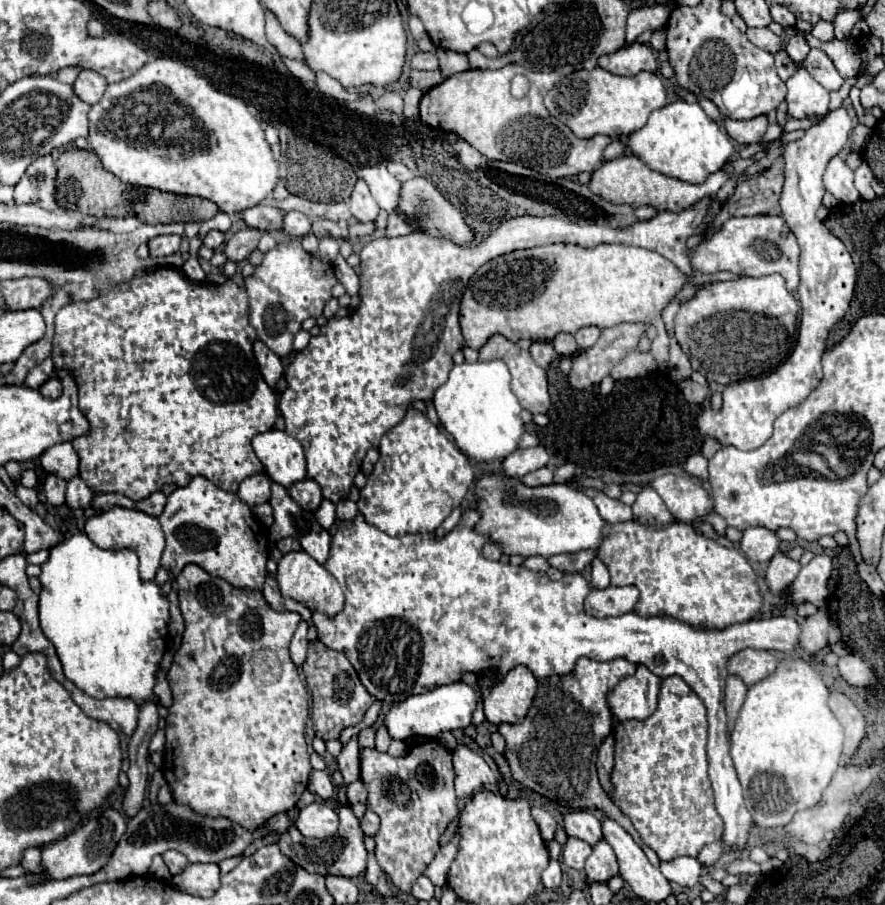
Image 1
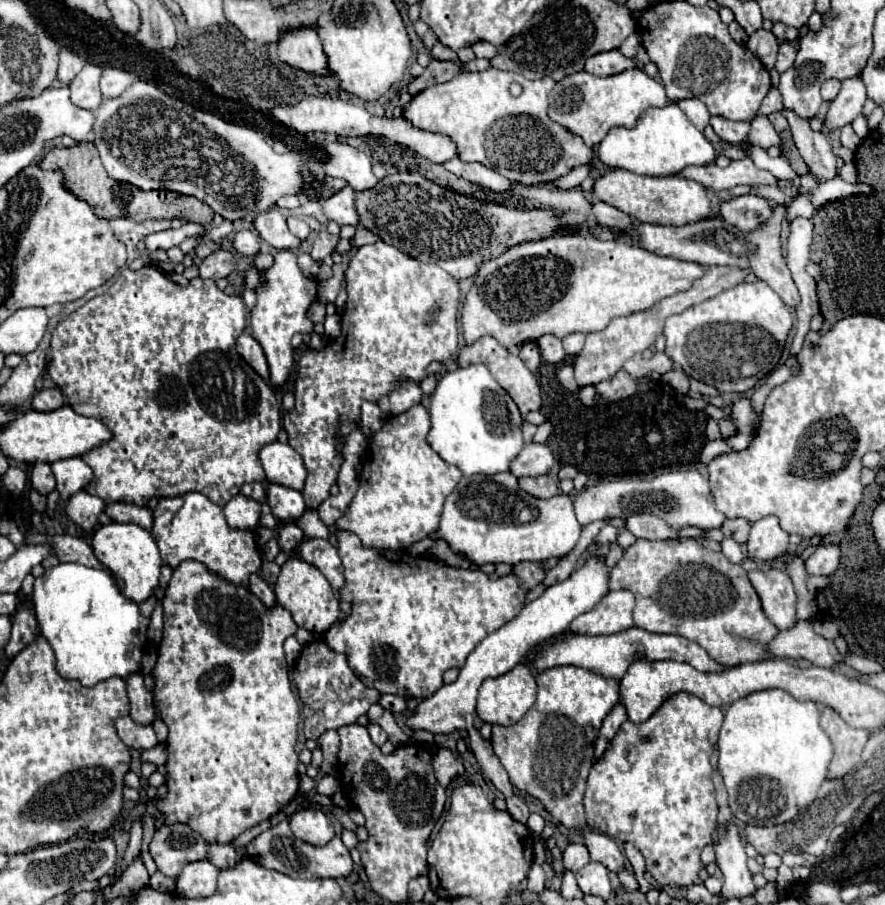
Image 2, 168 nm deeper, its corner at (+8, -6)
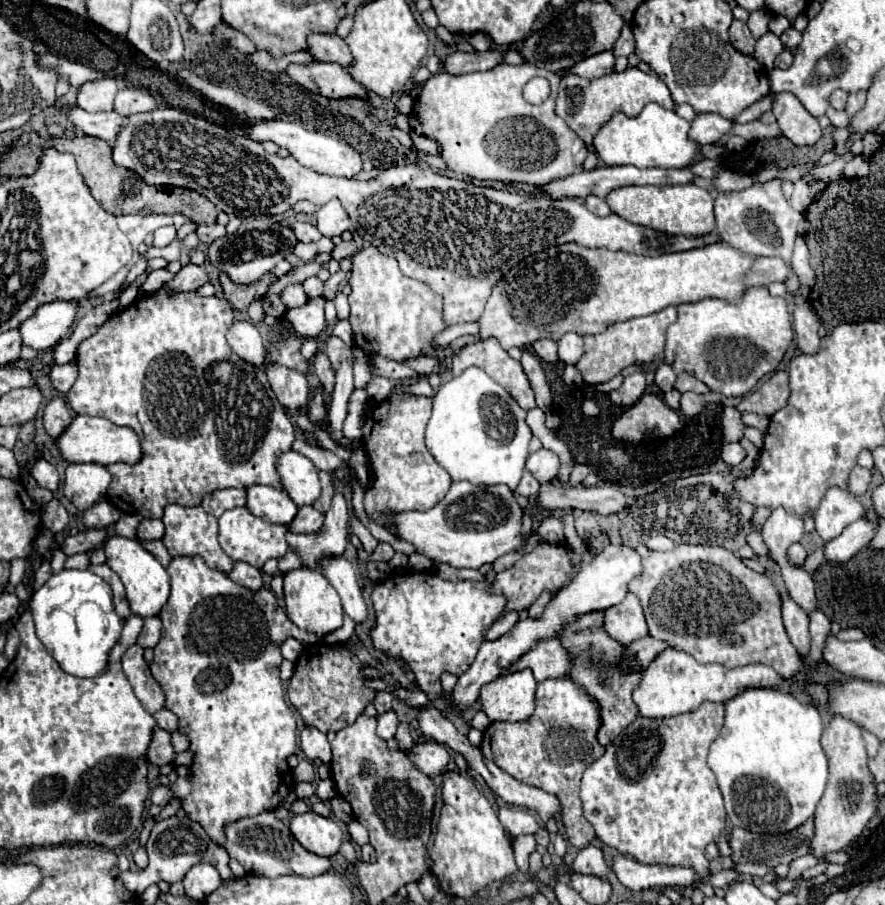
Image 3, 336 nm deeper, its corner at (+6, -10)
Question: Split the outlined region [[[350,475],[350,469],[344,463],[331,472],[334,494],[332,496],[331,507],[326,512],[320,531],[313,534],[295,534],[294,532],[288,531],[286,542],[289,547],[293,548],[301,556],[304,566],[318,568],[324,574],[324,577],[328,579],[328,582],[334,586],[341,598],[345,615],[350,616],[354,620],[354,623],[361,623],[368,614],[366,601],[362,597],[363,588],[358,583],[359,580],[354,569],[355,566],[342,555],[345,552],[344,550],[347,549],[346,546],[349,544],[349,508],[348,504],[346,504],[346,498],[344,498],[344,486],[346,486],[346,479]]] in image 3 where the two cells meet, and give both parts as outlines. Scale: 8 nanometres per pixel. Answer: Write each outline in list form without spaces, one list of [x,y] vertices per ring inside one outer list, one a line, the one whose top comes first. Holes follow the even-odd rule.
[[[342,463],[333,472],[331,477],[333,478],[334,494],[332,496],[331,507],[326,512],[324,523],[320,527],[320,531],[313,534],[295,534],[294,532],[287,533],[286,542],[289,547],[293,548],[301,556],[303,565],[308,568],[318,568],[319,560],[322,556],[340,556],[347,549],[349,544],[349,508],[346,504],[346,498],[344,498],[344,486],[346,486],[346,479],[350,476],[350,469],[346,464]]]
[[[340,555],[322,556],[318,569],[338,592],[345,615],[350,616],[354,623],[361,623],[365,620],[368,609],[354,567],[343,555]]]

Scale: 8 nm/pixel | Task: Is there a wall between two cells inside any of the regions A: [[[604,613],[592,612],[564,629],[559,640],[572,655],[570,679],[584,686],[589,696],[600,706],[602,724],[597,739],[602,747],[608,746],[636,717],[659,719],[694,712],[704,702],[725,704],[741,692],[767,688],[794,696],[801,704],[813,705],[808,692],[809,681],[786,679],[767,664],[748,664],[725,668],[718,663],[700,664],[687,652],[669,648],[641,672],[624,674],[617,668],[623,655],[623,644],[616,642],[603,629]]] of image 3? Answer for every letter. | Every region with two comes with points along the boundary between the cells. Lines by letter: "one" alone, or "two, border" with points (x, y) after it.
A: two, border (643, 673), (631, 692), (631, 698), (639, 714)

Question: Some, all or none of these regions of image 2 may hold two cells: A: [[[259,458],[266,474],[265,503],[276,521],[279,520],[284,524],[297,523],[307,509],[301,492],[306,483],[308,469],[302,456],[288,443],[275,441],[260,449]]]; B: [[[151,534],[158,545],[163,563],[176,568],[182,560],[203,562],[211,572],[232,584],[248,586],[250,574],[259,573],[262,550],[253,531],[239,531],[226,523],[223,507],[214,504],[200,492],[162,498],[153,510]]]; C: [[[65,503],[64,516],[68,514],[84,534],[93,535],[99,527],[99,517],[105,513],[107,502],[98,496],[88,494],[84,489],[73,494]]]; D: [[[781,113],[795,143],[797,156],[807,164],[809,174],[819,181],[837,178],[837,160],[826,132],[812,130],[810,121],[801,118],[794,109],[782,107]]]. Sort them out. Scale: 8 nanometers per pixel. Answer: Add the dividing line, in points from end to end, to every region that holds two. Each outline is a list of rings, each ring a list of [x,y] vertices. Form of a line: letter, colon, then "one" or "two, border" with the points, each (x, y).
A: two, border (266, 483), (279, 483), (297, 489), (300, 492)
B: one
C: one
D: one

